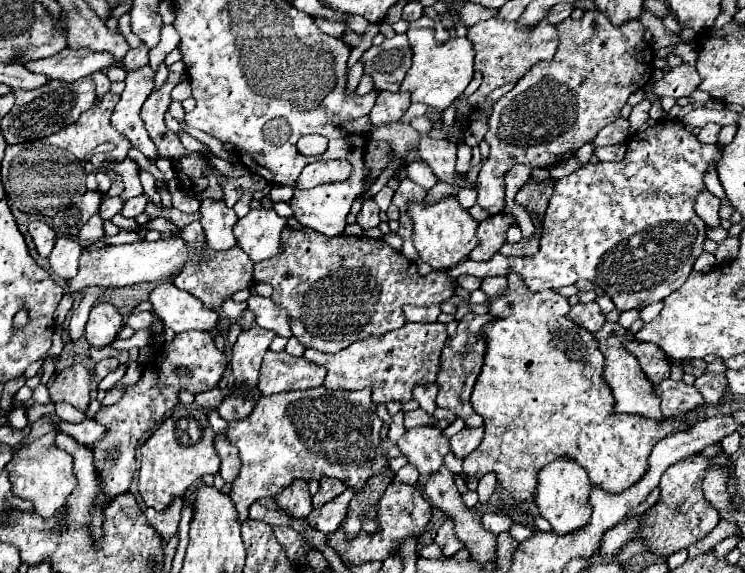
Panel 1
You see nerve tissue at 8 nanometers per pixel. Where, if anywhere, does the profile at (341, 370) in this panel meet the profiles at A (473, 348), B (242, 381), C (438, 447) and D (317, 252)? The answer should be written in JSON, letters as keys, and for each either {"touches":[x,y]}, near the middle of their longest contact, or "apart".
{"A":{"touches":[440,360]},"B":"apart","C":"apart","D":{"touches":[354,341]}}

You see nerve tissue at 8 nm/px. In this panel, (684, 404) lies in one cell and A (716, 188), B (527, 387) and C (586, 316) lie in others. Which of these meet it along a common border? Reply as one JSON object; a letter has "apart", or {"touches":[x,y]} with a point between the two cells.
{"A":"apart","B":{"touches":[672,418]},"C":"apart"}

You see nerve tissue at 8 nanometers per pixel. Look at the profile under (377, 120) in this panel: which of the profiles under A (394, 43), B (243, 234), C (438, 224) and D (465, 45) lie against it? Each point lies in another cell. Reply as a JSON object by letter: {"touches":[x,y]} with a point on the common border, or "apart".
{"A":{"touches":[388,91]},"B":"apart","C":"apart","D":{"touches":[407,93]}}

